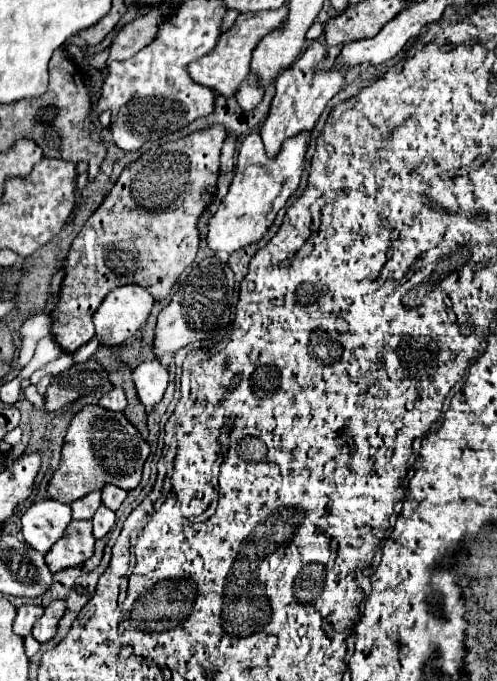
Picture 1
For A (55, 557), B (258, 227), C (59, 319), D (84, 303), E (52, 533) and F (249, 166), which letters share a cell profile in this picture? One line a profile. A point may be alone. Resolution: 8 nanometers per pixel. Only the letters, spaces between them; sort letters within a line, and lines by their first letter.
A
B F
C D
E

